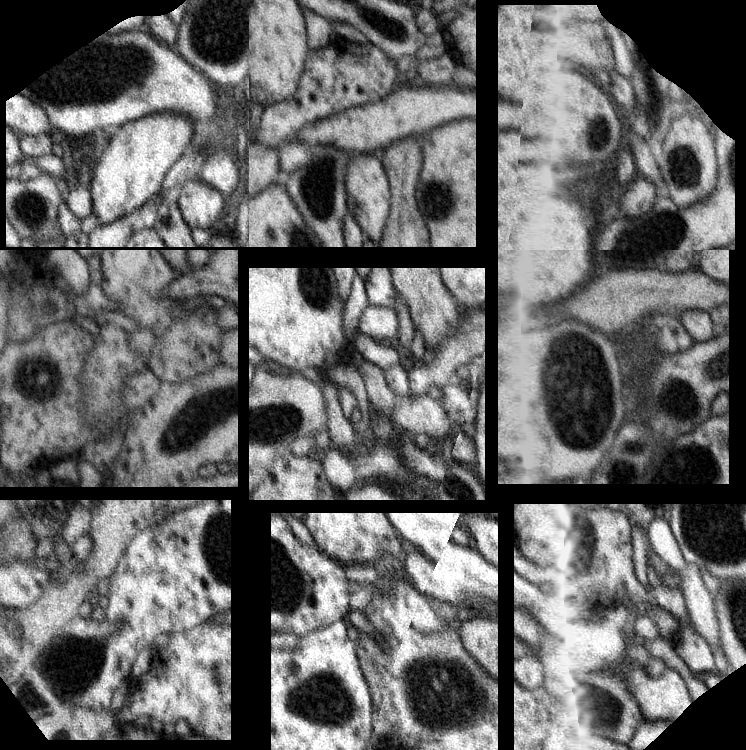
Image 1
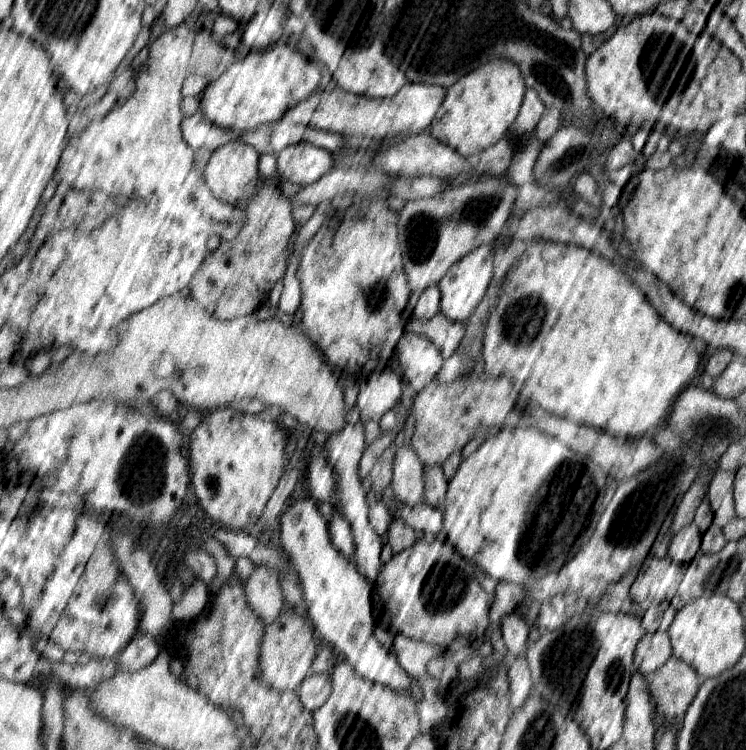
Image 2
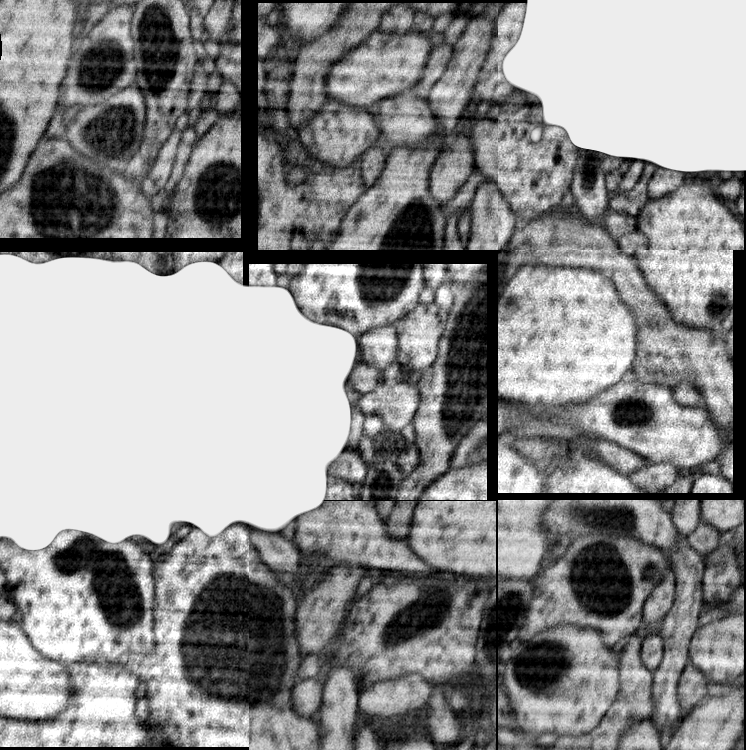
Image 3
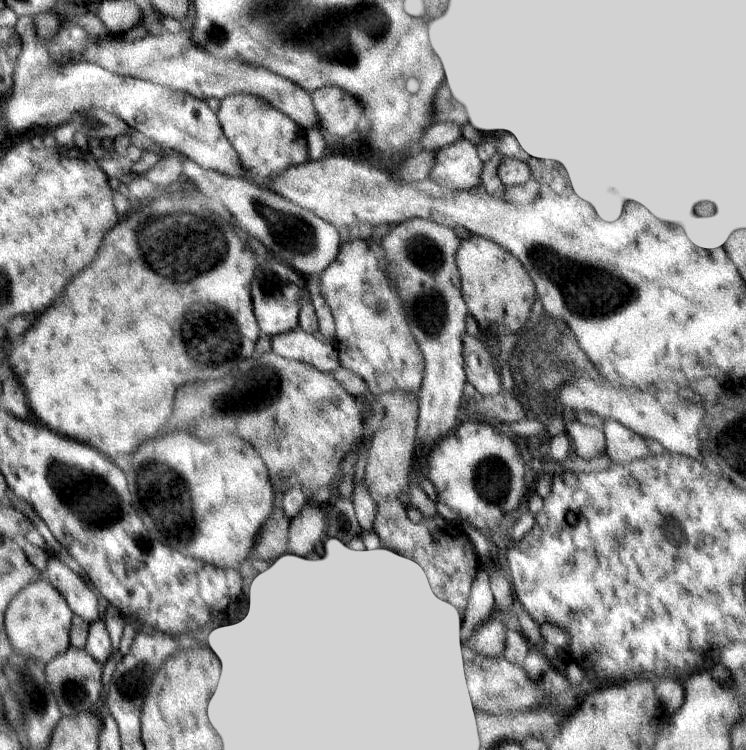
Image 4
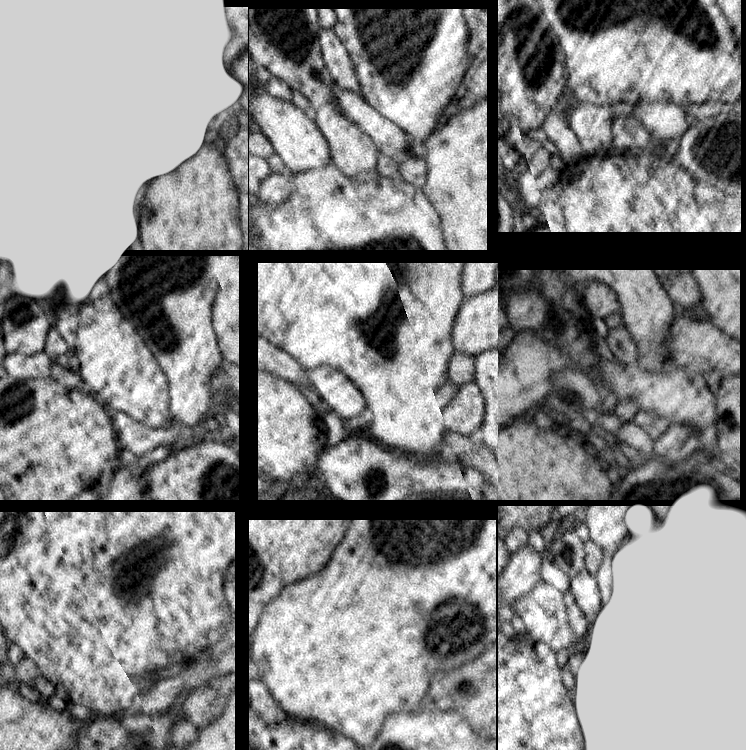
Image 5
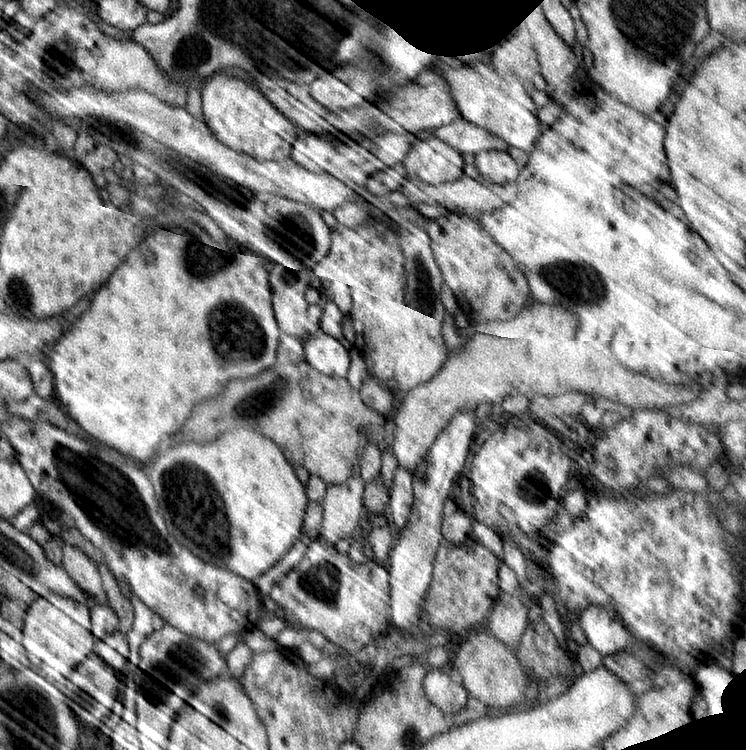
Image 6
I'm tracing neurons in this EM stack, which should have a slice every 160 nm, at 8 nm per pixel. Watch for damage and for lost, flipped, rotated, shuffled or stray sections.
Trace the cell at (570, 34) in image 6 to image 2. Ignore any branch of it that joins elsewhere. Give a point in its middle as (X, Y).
(183, 4)

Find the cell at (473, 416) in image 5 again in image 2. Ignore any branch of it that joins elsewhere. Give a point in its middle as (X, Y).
(303, 164)

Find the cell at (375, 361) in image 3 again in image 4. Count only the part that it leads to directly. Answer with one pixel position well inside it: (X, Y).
(296, 345)

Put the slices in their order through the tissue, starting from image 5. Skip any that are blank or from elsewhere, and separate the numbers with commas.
5, 4, 6, 2, 1, 3

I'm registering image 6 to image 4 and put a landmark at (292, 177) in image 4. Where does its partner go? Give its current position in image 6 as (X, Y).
(274, 174)

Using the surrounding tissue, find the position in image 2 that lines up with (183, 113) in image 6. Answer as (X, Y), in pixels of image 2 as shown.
(544, 116)

